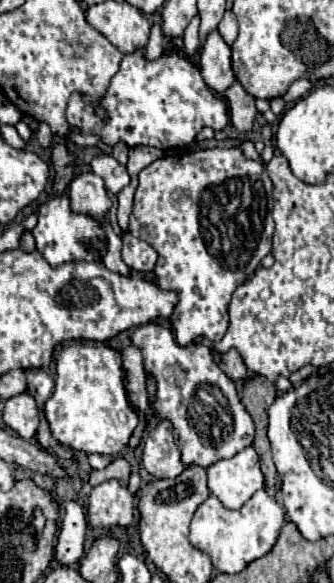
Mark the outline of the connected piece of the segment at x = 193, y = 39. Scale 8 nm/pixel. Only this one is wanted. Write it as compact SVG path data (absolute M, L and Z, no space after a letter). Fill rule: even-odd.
M196 17L196 19L190 21L190 25L184 31L186 53L196 53L196 49L198 49L198 25L200 25L200 19Z

